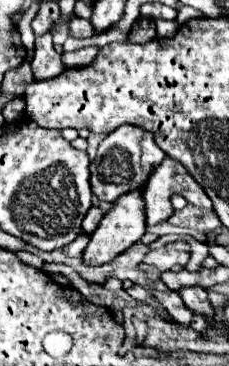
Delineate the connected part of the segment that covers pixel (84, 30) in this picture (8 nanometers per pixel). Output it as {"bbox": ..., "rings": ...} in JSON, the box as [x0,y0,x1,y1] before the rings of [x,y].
{"bbox":[68,17,94,37],"rings":[[[70,17],[70,21],[68,21],[68,25],[70,25],[70,35],[72,37],[92,37],[94,35],[94,27],[92,27],[92,23],[88,21],[88,19],[80,19],[80,17]]]}

